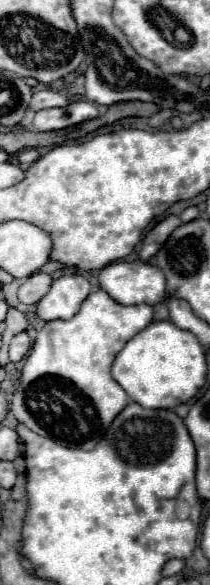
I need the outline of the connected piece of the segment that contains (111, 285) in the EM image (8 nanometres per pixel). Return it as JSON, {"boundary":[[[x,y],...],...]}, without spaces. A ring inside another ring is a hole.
{"boundary":[[[136,262],[108,264],[100,276],[100,288],[118,304],[158,304],[166,300],[166,280],[158,266]]]}

